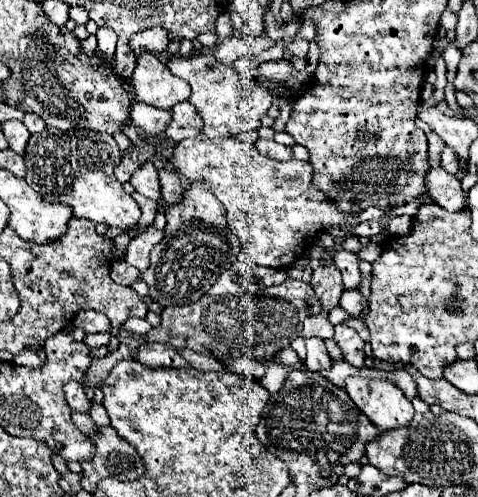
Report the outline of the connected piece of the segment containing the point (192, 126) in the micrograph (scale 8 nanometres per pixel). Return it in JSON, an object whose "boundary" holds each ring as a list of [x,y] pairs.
{"boundary":[[[180,102],[172,108],[172,118],[164,130],[166,138],[172,142],[182,142],[186,138],[192,138],[200,132],[200,116],[196,116],[196,110],[192,110],[192,104]]]}

